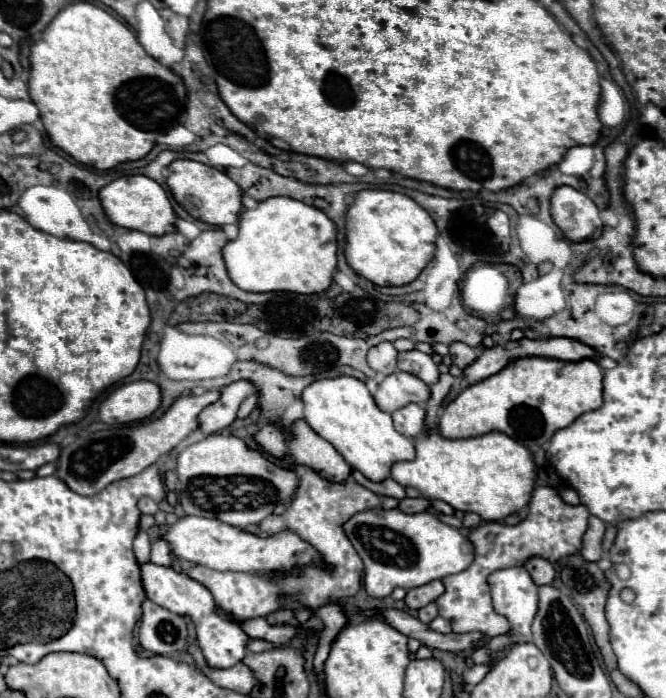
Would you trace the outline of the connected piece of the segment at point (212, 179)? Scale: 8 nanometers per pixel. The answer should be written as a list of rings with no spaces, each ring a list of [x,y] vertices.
[[[175,159],[175,161],[171,161],[171,165],[167,169],[169,169],[167,185],[169,185],[173,199],[193,219],[199,219],[199,221],[215,225],[215,227],[239,221],[239,215],[243,211],[243,203],[241,203],[243,193],[241,193],[239,185],[233,179],[229,179],[223,171],[209,167],[205,163],[199,163],[199,161],[191,161],[191,159]]]

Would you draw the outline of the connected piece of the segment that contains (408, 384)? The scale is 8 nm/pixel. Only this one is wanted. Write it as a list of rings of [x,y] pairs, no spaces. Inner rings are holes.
[[[399,371],[385,377],[373,397],[381,411],[393,413],[409,403],[425,403],[431,397],[431,391],[419,377]]]

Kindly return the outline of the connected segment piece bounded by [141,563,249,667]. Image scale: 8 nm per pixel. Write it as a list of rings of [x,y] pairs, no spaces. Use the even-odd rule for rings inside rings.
[[[155,563],[141,565],[141,575],[143,575],[145,595],[153,603],[157,603],[177,615],[189,615],[193,619],[195,629],[197,629],[197,643],[199,643],[209,667],[233,667],[235,663],[243,661],[243,657],[247,653],[249,635],[241,629],[239,623],[227,621],[221,615],[217,615],[215,599],[207,587],[203,587],[201,583],[197,583],[195,579],[187,577],[185,573],[181,573],[173,567],[161,567]]]

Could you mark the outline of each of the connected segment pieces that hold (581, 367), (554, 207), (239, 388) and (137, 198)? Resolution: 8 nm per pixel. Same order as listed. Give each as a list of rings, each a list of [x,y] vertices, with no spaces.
[[[521,357],[451,401],[439,419],[439,433],[447,439],[463,439],[501,431],[525,447],[545,445],[557,429],[569,427],[581,413],[599,409],[601,401],[603,369],[597,361]]]
[[[561,185],[553,191],[549,199],[549,213],[563,235],[575,243],[595,239],[603,229],[597,205],[569,185]]]
[[[235,381],[223,389],[223,395],[209,407],[205,407],[199,415],[199,429],[207,433],[219,433],[229,427],[237,419],[239,405],[247,395],[255,391],[251,381]]]
[[[125,175],[107,183],[99,191],[99,201],[111,223],[125,229],[143,231],[147,235],[165,235],[167,231],[173,229],[173,223],[177,219],[163,187],[145,175]]]

